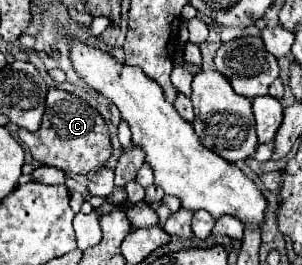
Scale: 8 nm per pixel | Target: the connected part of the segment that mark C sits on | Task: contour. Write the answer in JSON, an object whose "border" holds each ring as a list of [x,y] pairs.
{"border":[[[50,88],[46,96],[46,112],[38,132],[18,130],[20,142],[30,150],[32,158],[40,164],[54,166],[66,174],[88,174],[106,166],[112,156],[112,144],[108,138],[108,128],[102,116],[82,98]]]}

